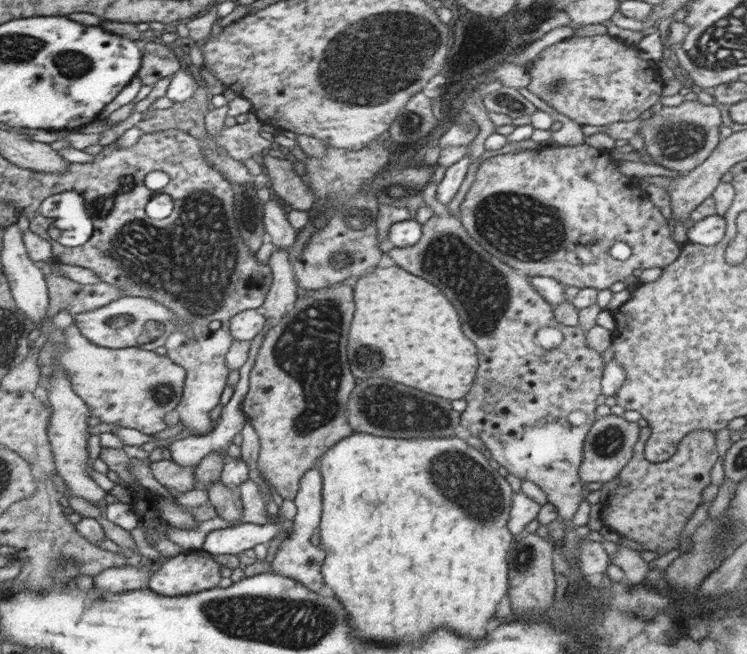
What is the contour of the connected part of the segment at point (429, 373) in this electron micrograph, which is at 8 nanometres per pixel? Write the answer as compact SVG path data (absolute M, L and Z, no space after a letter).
M395 265L372 268L353 290L356 312L348 334L348 362L354 376L372 378L380 372L449 401L465 398L478 372L476 346L462 334L454 306L434 284Z

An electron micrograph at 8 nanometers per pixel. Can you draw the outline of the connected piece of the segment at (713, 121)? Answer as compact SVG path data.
M684 101L680 106L662 107L650 119L638 117L631 121L620 121L604 126L581 125L584 136L592 136L603 132L614 140L630 140L641 133L644 138L645 152L653 160L666 165L670 170L686 172L702 164L722 140L720 126L722 123L721 106L712 104L705 106L700 102Z

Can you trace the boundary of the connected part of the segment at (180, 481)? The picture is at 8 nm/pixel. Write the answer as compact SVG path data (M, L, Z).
M172 459L152 461L152 474L154 478L164 486L170 486L180 492L188 492L197 488L197 482L194 478L195 467L180 465Z

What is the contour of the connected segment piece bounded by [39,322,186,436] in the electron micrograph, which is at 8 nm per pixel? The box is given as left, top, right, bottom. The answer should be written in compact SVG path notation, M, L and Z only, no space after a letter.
M76 324L70 325L64 330L66 337L66 349L60 355L54 355L51 348L55 348L46 342L41 354L39 355L40 382L39 384L50 389L52 381L52 369L56 369L55 364L64 367L70 377L72 390L78 395L89 408L92 416L100 419L104 424L115 424L119 422L121 427L138 430L145 435L154 435L168 430L168 414L172 410L176 411L176 406L180 404L181 394L183 393L186 370L178 363L172 362L167 356L159 356L155 351L148 351L134 348L102 348L93 344L89 339L80 333Z

